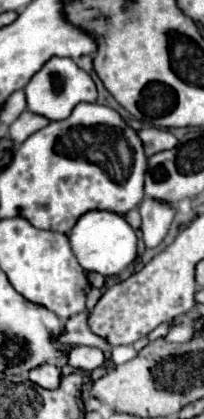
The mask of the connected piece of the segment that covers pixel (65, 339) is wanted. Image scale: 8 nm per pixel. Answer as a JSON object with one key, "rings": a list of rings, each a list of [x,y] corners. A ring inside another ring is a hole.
{"rings":[[[78,313],[76,317],[70,317],[70,319],[66,321],[66,331],[64,331],[60,337],[54,337],[56,349],[62,349],[62,345],[68,347],[68,345],[78,345],[78,343],[80,343],[80,345],[94,345],[94,347],[98,347],[98,349],[102,349],[102,351],[108,349],[106,341],[100,339],[100,337],[96,337],[96,335],[86,327],[86,315],[84,315],[84,313]]]}

